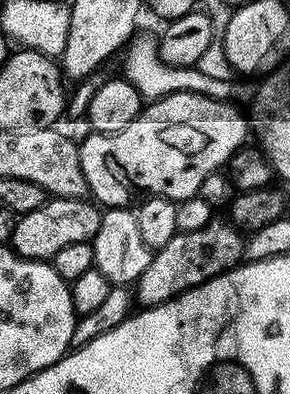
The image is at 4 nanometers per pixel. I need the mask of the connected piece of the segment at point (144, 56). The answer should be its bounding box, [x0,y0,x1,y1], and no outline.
[122,36,254,103]

